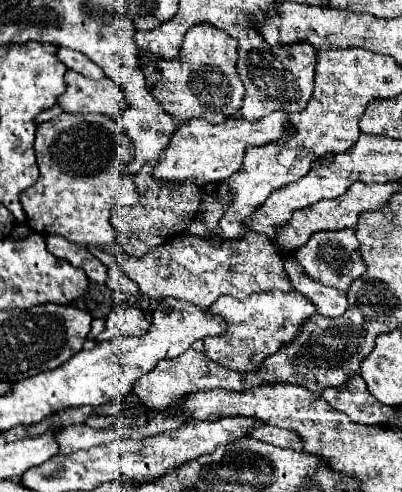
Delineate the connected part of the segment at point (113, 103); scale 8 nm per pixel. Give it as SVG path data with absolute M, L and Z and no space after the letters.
M68 69L66 85L68 85L66 93L58 99L58 105L64 111L106 113L120 121L124 109L128 109L124 91L110 77L102 77L100 81L96 81Z

